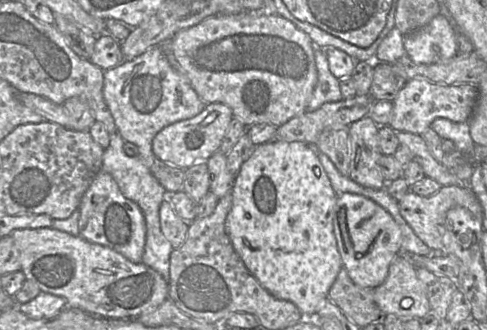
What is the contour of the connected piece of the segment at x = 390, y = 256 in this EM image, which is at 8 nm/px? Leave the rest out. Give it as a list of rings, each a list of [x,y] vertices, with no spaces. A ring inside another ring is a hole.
[[[350,192],[341,194],[336,202],[334,235],[343,268],[360,287],[374,289],[381,285],[392,261],[401,252],[402,234],[393,217],[371,199]]]

